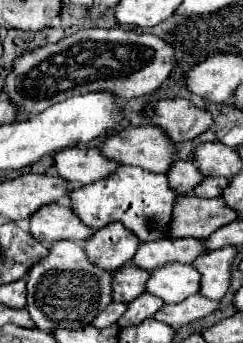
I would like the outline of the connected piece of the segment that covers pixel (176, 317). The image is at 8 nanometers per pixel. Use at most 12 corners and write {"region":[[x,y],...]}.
{"region":[[195,293],[163,305],[155,319],[171,327],[213,313],[219,301]]}

